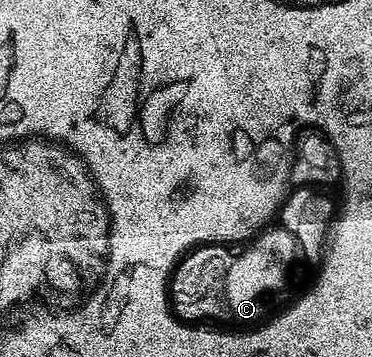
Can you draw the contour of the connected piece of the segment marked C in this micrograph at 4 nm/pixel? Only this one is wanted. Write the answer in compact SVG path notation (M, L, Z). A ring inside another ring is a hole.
M296 123L292 139L288 139L288 155L284 155L284 187L280 187L280 199L268 211L262 228L264 247L243 251L243 246L229 245L228 239L195 239L188 247L180 247L168 275L164 275L164 311L168 311L168 319L184 331L208 331L208 335L228 335L228 339L252 339L252 335L268 331L272 323L280 323L288 311L296 311L320 287L324 267L328 267L328 251L332 251L332 231L344 219L344 207L348 207L348 171L344 171L344 155L340 155L336 139L320 123ZM298 159L300 175L294 174ZM280 223L296 223L296 239Z

